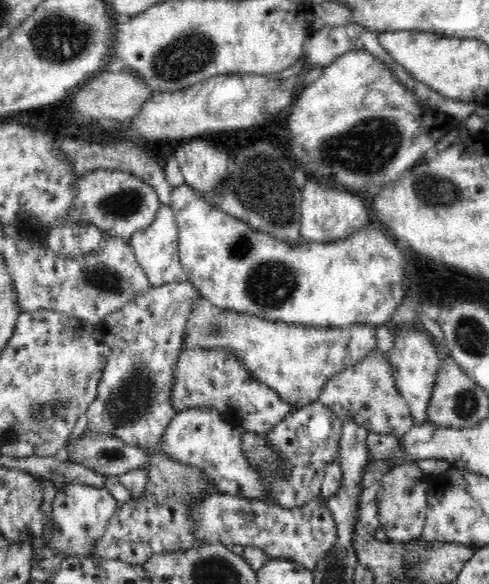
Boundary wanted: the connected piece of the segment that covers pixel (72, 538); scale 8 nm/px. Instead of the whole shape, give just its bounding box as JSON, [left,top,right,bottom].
[47,483,119,557]

